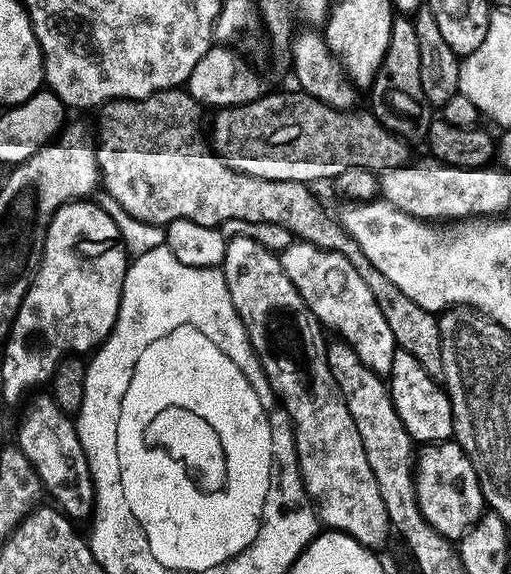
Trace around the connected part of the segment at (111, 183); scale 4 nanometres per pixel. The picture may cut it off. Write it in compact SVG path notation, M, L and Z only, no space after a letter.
M174 87L172 89L164 89L163 91L159 91L158 93L151 94L150 97L144 97L143 99L139 99L138 101L106 101L104 105L100 106L99 112L101 113L97 117L97 129L95 125L95 144L97 147L97 166L101 168L101 185L103 189L106 189L107 192L113 196L113 201L115 204L118 205L119 208L122 209L123 212L126 213L129 217L134 217L137 221L142 221L145 225L158 225L158 227L164 227L169 225L173 221L178 221L179 219L187 219L191 223L203 223L204 225L212 225L214 227L220 227L223 223L227 223L231 219L243 219L244 221L250 221L251 223L279 223L279 227L287 227L287 231L291 231L294 235L294 238L297 238L301 241L307 241L312 245L319 247L320 249L326 249L327 251L335 251L339 255L343 255L347 258L347 260L355 267L355 271L359 271L359 275L363 275L363 283L367 283L367 287L371 287L371 295L375 295L375 299L379 303L379 311L383 311L383 319L387 319L387 327L391 327L391 335L395 335L395 339L397 340L398 346L407 350L408 353L411 355L415 355L415 359L419 359L419 363L425 370L432 375L432 377L440 378L441 372L443 371L443 351L441 350L441 344L439 343L439 323L437 322L437 317L434 316L432 313L428 313L423 307L419 307L419 303L415 303L415 299L407 299L407 295L403 295L403 291L399 291L399 287L395 287L395 283L391 283L391 279L387 279L387 275L383 275L383 271L379 271L379 267L375 267L375 263L371 263L371 259L367 259L367 255L363 255L363 251L359 249L359 243L355 241L349 234L349 232L341 226L340 220L336 216L333 217L331 214L328 213L327 210L321 206L321 201L319 198L316 197L315 194L312 193L310 186L306 184L304 181L276 181L275 179L259 179L258 177L252 177L251 175L247 175L246 173L240 173L239 171L235 171L231 167L227 167L227 163L223 158L221 158L218 153L214 153L210 142L207 140L206 134L203 132L203 125L201 129L201 113L203 113L203 107L200 103L197 102L194 97L188 93L184 88L181 87Z

